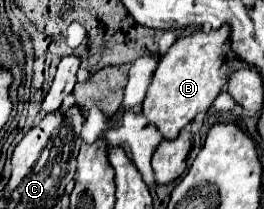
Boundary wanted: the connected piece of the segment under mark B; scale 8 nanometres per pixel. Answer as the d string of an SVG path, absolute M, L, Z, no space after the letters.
M221 26L219 30L211 32L195 30L191 34L179 36L179 40L161 58L143 102L143 116L149 124L155 124L161 130L163 138L173 140L181 132L181 128L195 120L197 114L207 112L217 94L223 90L227 76L223 76L219 70L227 60L227 54L223 50L223 46L227 44L229 26Z

